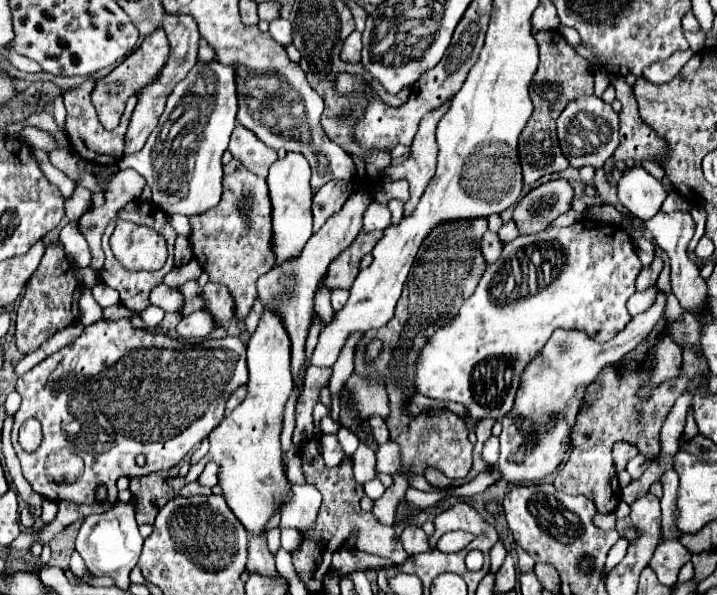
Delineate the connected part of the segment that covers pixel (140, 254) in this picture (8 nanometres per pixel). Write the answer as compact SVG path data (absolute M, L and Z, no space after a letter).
M117 221L109 243L117 261L133 271L159 270L168 256L166 241L155 229L131 221Z

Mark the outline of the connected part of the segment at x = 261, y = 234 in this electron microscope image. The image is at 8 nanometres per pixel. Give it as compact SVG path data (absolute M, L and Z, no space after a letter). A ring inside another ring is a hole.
M231 159L225 165L225 175L223 175L223 197L219 201L217 207L201 213L199 217L191 217L191 247L193 247L193 255L199 261L199 265L203 267L203 271L209 275L209 281L225 285L235 301L235 319L237 321L245 321L249 309L253 307L253 301L257 299L257 289L255 283L259 279L259 275L267 273L271 269L271 265L275 263L273 257L273 225L271 225L271 205L269 205L269 191L267 191L267 183L265 179L253 175L251 171L247 171L237 159ZM245 223L251 223L251 229L245 231Z

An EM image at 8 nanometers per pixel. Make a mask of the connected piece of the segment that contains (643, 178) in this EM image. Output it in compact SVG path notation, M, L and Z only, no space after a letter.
M643 167L627 169L619 179L617 189L619 201L625 205L625 209L645 221L661 211L661 205L667 197L661 181L649 175Z

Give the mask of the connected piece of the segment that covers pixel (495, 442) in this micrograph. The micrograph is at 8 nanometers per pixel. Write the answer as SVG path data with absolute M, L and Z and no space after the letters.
M493 435L486 441L484 445L482 457L487 465L489 465L490 467L495 466L498 461L499 448L499 438Z

